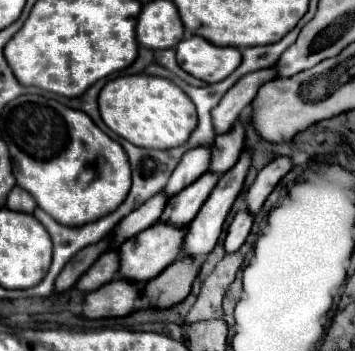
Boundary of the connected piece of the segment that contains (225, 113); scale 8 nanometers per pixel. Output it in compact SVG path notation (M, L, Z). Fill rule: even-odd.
M260 69L252 71L250 75L244 75L234 87L228 89L228 93L222 97L218 107L212 109L212 121L214 121L214 131L216 133L226 133L230 127L238 121L242 109L250 105L258 93L258 89L276 77L276 69Z

